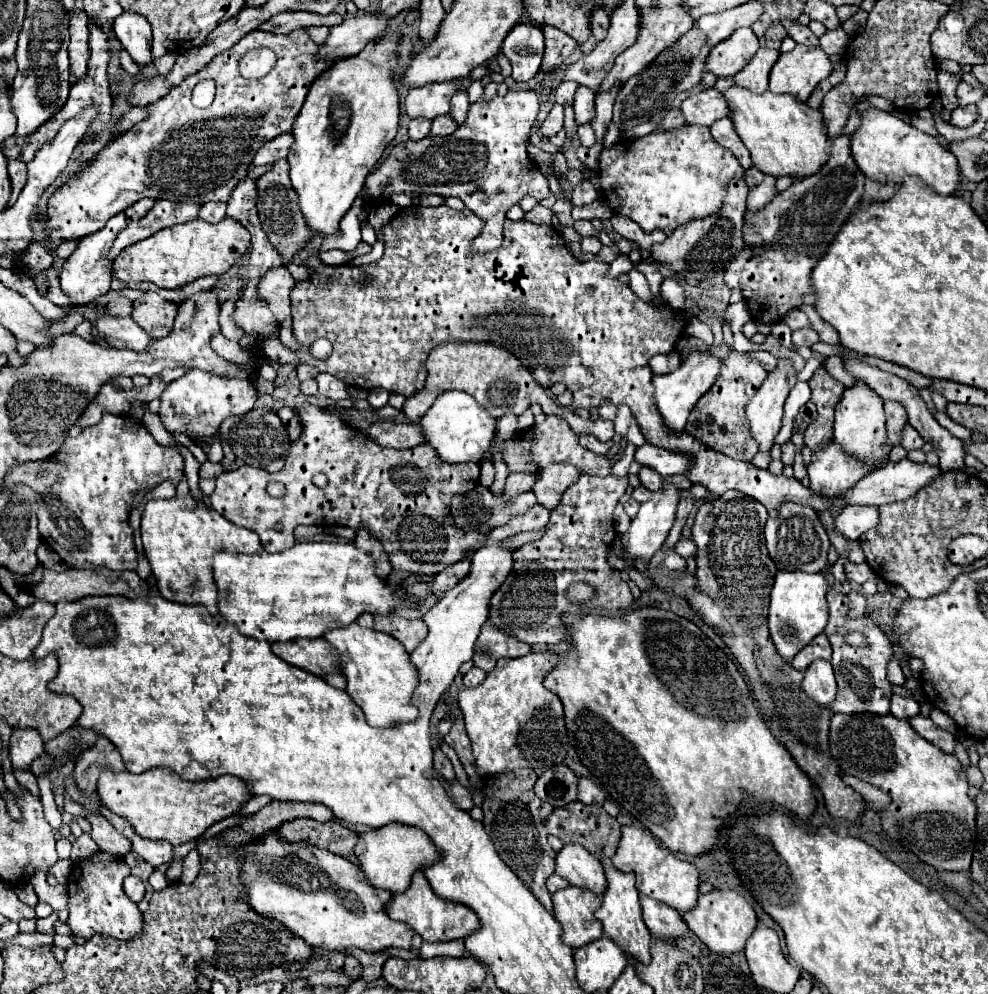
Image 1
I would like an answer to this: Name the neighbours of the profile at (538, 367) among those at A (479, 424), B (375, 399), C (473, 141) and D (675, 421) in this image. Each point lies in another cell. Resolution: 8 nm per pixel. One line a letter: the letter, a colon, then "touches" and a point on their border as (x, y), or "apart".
A: apart
B: touches (380, 388)
C: touches (480, 233)
D: touches (659, 410)

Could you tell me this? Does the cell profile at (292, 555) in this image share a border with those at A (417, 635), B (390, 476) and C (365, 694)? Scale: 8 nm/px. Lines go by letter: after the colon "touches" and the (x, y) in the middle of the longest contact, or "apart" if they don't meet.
A: touches (384, 614)
B: touches (279, 551)
C: touches (338, 627)

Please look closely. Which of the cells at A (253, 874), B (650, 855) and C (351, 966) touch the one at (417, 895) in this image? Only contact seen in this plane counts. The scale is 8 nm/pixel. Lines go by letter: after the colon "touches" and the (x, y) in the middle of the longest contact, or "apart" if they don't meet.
A: touches (397, 920)
B: apart
C: apart

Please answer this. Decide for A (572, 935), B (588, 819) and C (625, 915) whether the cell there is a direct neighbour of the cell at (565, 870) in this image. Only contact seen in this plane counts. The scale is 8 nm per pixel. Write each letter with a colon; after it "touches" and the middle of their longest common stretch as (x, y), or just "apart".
A: touches (586, 889)
B: touches (587, 851)
C: touches (606, 879)

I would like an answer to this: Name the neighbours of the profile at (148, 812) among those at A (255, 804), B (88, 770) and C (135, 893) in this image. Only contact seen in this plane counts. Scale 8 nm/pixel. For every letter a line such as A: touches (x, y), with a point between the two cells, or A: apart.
A: touches (244, 805)
B: touches (109, 771)
C: apart

